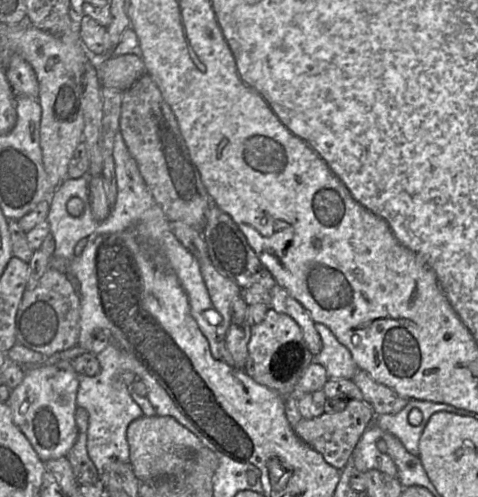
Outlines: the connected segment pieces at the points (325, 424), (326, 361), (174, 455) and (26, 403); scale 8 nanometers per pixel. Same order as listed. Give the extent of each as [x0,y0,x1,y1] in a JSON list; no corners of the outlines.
[[293,399,376,471],[314,323,360,380],[126,416,204,481],[7,358,78,462]]

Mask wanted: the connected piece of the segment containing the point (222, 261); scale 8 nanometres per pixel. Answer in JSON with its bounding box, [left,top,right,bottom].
[202,203,276,290]

